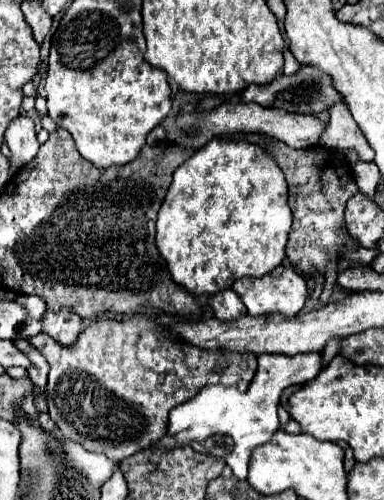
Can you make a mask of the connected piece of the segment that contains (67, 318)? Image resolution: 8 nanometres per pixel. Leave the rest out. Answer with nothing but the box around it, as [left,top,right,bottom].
[43,309,83,345]

